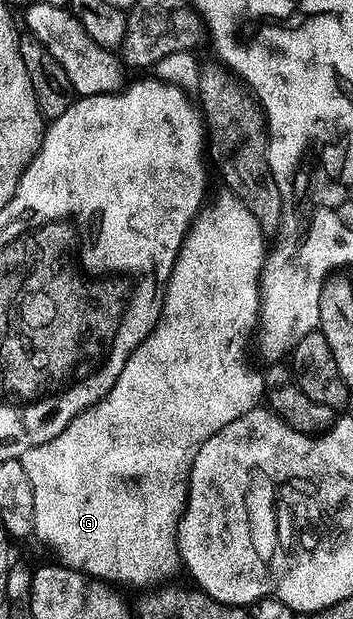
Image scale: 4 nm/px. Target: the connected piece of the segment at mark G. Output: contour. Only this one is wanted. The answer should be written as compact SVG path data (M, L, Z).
M222 193L215 200L208 202L206 206L200 210L199 214L191 221L190 227L187 229L187 236L183 239L183 244L179 250L179 255L175 258L175 264L171 270L171 276L167 278L165 290L161 295L161 310L159 312L159 320L154 329L149 333L149 337L145 337L145 341L141 341L141 345L137 345L137 349L125 361L125 369L121 369L121 377L117 377L117 381L113 385L113 389L109 389L109 393L105 393L105 397L97 400L92 407L86 407L77 417L73 417L69 421L69 425L65 425L65 429L61 433L57 433L57 437L53 437L53 441L49 441L45 445L37 445L30 447L23 454L23 464L25 465L25 473L29 473L29 485L33 485L33 517L35 518L34 538L40 539L53 554L56 555L58 562L64 567L71 567L75 571L81 571L84 575L106 581L112 585L120 585L119 583L128 583L131 587L143 587L142 589L151 589L156 585L166 584L175 575L175 570L180 570L181 560L179 557L179 523L183 519L183 512L187 510L187 483L191 479L191 466L197 457L197 453L201 449L201 445L205 445L205 441L209 441L209 437L213 437L213 433L217 433L221 429L225 429L225 425L229 425L229 421L237 421L237 417L241 417L245 413L249 413L254 407L260 406L263 395L263 379L257 372L253 371L243 360L243 338L247 335L247 330L256 326L259 318L259 278L263 272L263 261L265 258L265 243L263 247L263 238L265 232L261 225L257 225L257 217L253 217L253 213L249 213L249 209L236 197L230 193Z

